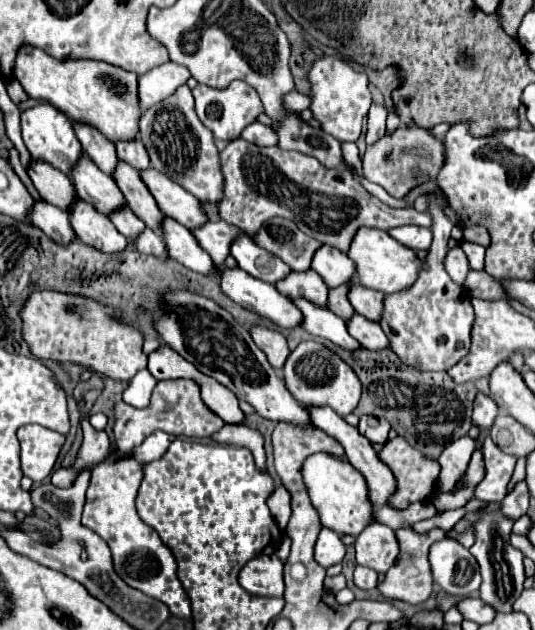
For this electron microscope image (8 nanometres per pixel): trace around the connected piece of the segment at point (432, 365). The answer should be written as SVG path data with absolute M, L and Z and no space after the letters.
M431 193L431 197L433 201L427 211L433 217L433 245L423 259L423 269L419 271L415 285L411 285L411 289L403 289L403 293L385 295L383 317L379 319L379 325L387 333L389 349L393 349L405 365L415 365L419 371L447 371L469 353L475 313L469 293L455 285L445 271L443 257L449 251L447 243L453 225L443 213L445 201L437 193Z

